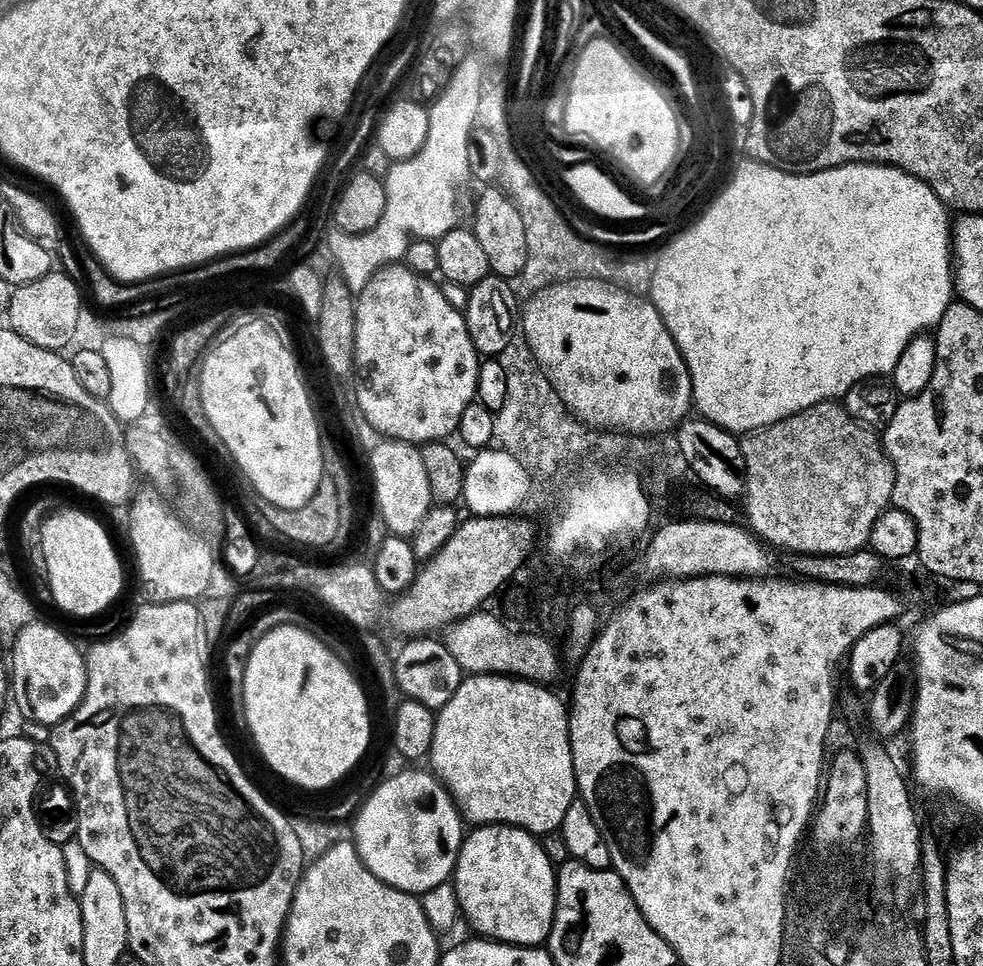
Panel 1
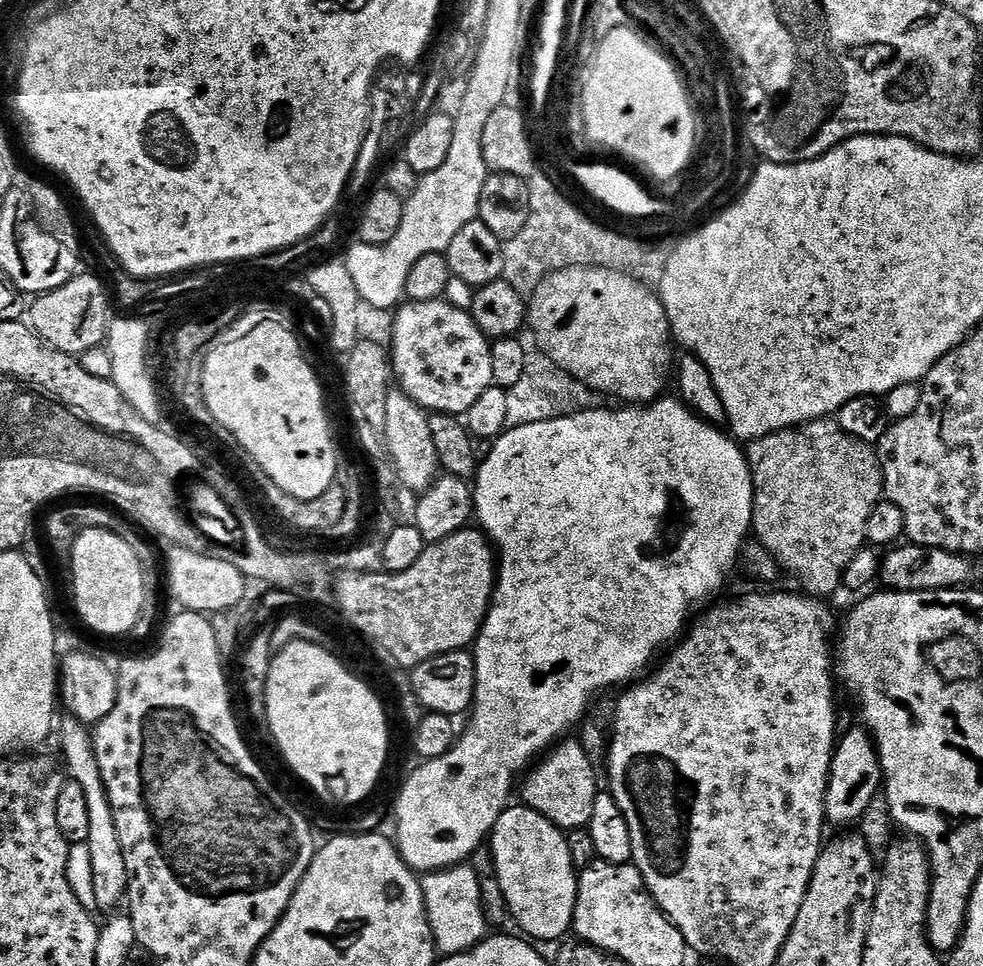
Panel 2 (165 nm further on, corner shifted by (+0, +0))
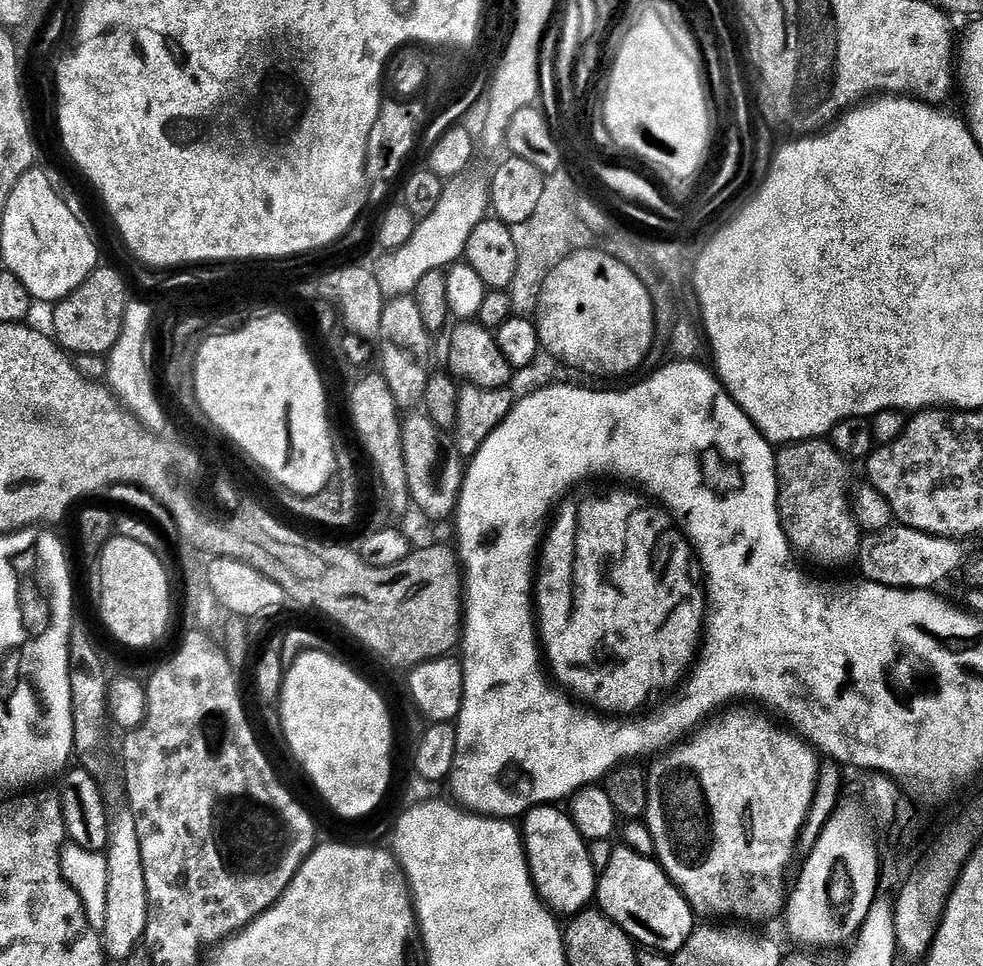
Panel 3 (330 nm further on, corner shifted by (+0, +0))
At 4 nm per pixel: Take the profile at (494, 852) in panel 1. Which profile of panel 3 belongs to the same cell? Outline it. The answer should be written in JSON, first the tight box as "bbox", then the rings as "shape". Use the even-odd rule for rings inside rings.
{"bbox":[522,803,598,918],"shape":[[[549,803],[529,809],[522,817],[522,835],[536,893],[557,917],[571,918],[593,903],[598,868],[592,865],[589,841],[585,840],[578,826],[574,826],[571,815],[560,808],[563,807]]]}

